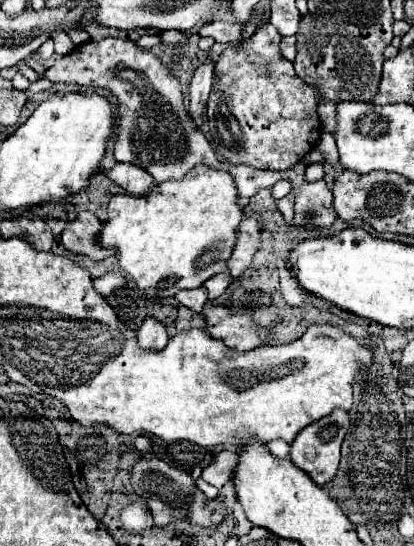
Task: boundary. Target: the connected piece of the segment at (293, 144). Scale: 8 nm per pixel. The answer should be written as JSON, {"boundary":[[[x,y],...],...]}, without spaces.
{"boundary":[[[264,23],[246,43],[230,45],[216,63],[206,115],[216,151],[232,165],[284,171],[302,161],[322,135],[314,89],[282,57],[280,39],[278,29]]]}

